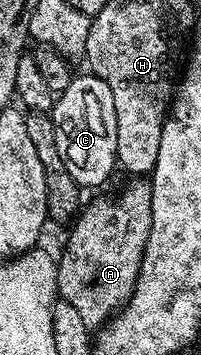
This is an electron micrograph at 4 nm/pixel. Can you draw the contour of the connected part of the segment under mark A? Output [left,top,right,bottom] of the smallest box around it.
[57,180,151,328]

